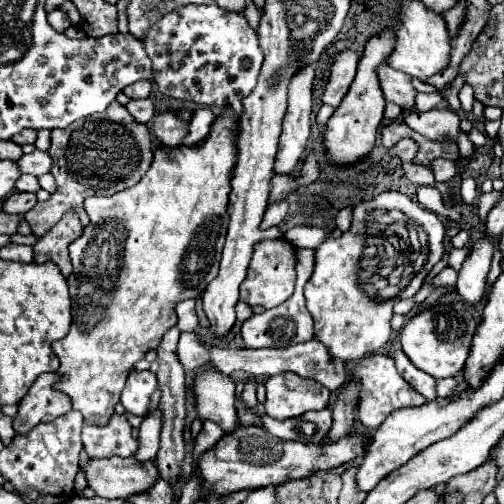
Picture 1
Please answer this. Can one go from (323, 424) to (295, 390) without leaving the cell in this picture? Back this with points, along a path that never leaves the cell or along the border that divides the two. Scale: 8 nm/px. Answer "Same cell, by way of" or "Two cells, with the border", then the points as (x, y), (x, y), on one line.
Two cells, with the border (266, 413), (273, 418), (287, 419), (296, 418), (297, 416), (301, 416), (301, 414), (305, 414), (305, 412), (321, 411), (325, 408), (330, 407)

